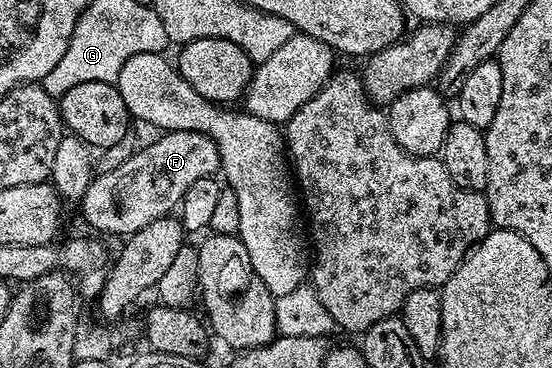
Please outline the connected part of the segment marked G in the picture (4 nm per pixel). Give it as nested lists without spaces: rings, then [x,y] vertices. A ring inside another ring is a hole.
[[[75,29],[69,38],[67,51],[44,77],[44,90],[60,99],[79,83],[107,82],[114,84],[127,59],[145,54],[145,29]]]

